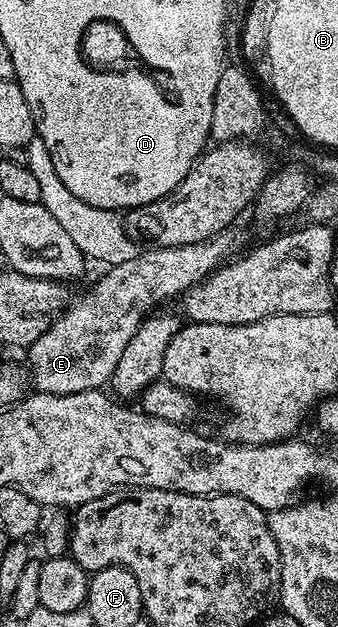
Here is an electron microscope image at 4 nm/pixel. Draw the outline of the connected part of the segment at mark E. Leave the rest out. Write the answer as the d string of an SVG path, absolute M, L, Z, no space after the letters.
M232 226L219 231L208 240L202 240L201 243L151 248L147 250L149 252L136 255L128 262L110 265L83 300L72 303L49 330L31 347L28 347L27 366L34 389L38 392L65 394L96 391L108 385L123 351L147 316L156 311L159 304L175 296L177 298L184 295L193 285L199 284L205 277L211 275L216 268L225 264L234 255L233 251L235 254L240 253L246 240L247 236L239 229L239 226Z

